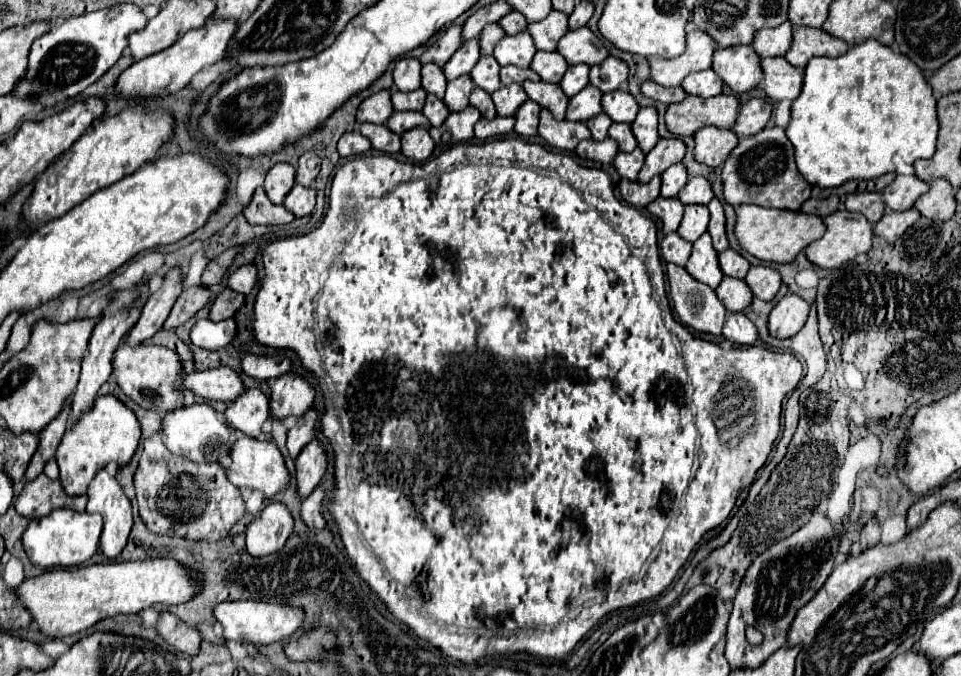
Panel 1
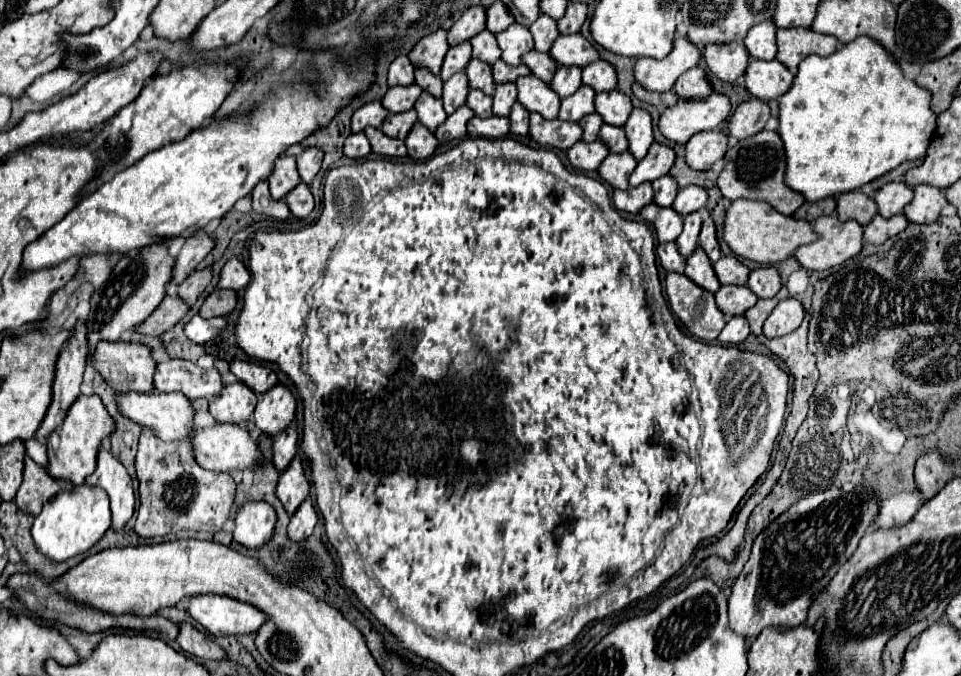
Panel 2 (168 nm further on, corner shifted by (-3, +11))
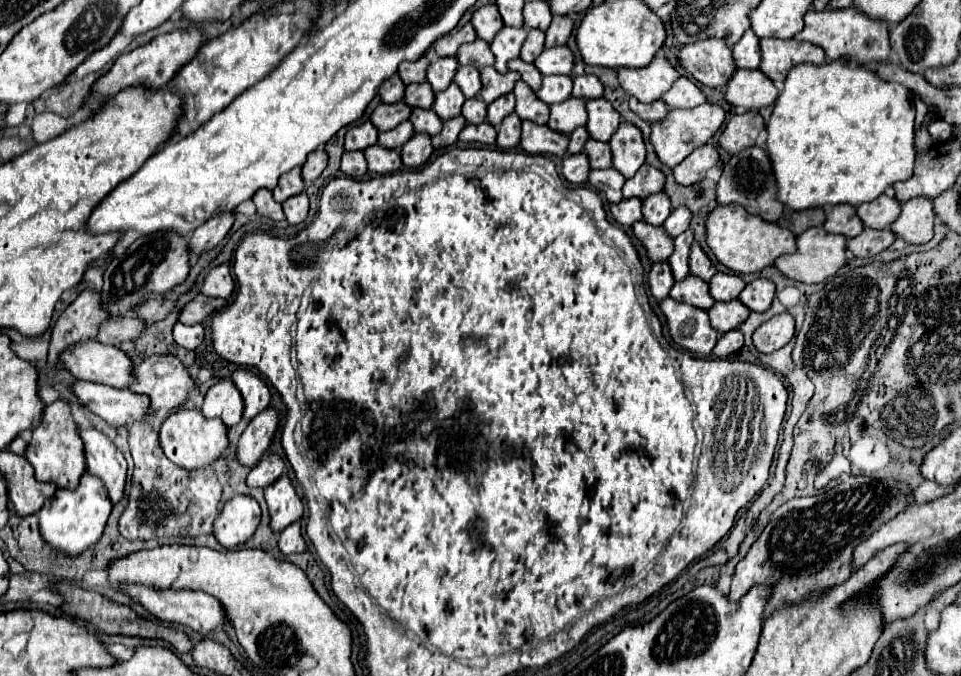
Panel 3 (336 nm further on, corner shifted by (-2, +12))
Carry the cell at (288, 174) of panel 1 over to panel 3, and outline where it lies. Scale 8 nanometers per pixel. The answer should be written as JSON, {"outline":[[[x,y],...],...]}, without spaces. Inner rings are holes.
{"outline":[[[293,168],[279,178],[279,184],[273,190],[273,196],[275,196],[275,202],[285,202],[287,198],[291,198],[295,194],[301,194],[301,192],[303,192],[301,168]]]}

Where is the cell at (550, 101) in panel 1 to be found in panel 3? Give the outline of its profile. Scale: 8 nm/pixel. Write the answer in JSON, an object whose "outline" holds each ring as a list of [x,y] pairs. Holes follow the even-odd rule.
{"outline":[[[519,80],[513,88],[513,94],[517,98],[515,112],[521,120],[531,120],[535,124],[545,124],[547,122],[549,106],[545,106],[545,102],[539,102],[535,92],[531,92],[529,86],[525,86],[525,82]]]}

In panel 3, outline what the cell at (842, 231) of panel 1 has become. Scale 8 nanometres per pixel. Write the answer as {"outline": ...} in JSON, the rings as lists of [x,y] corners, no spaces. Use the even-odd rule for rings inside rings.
{"outline":[[[815,226],[805,230],[803,234],[797,236],[797,252],[779,256],[775,260],[775,268],[789,280],[801,282],[801,284],[819,284],[825,282],[827,278],[835,276],[837,270],[845,264],[847,260],[847,250],[845,250],[847,240],[837,236],[837,234],[825,234],[823,226]]]}

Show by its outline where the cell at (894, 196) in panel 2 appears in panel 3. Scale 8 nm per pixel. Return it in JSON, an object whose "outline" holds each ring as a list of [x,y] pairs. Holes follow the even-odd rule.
{"outline":[[[883,194],[881,198],[877,198],[877,202],[859,204],[855,210],[865,228],[883,230],[883,228],[889,228],[897,220],[901,212],[901,204],[895,198],[889,198]]]}

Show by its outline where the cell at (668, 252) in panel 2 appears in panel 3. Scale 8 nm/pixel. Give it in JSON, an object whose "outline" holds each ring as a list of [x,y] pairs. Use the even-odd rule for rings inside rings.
{"outline":[[[657,262],[657,266],[651,268],[651,272],[647,274],[647,286],[651,296],[661,302],[669,296],[669,290],[673,286],[673,276],[669,274],[669,264],[667,262]]]}

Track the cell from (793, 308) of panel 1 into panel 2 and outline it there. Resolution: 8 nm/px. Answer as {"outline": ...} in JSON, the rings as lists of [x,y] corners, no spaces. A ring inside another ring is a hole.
{"outline":[[[788,297],[788,299],[780,301],[774,307],[774,311],[768,315],[768,319],[764,323],[764,333],[766,333],[766,337],[788,335],[800,327],[802,319],[804,319],[804,305],[798,299]]]}

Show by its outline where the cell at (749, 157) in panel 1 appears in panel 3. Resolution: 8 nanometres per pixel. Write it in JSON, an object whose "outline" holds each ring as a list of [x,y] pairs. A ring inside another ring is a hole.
{"outline":[[[751,146],[749,150],[743,150],[741,154],[733,156],[721,174],[721,180],[717,182],[717,202],[719,204],[739,204],[743,206],[749,214],[755,214],[763,218],[765,222],[775,222],[781,218],[783,208],[775,200],[775,182],[773,182],[773,172],[769,168],[769,158],[763,148]]]}

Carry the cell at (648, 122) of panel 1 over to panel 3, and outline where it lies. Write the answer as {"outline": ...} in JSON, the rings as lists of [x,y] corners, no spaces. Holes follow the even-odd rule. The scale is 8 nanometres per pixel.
{"outline":[[[621,122],[617,132],[609,140],[611,154],[613,154],[613,168],[625,178],[633,178],[633,174],[645,162],[645,144],[641,132],[629,124]]]}

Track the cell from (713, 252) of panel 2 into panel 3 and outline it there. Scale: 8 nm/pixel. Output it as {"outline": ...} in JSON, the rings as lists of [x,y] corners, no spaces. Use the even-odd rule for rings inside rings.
{"outline":[[[695,242],[695,244],[691,246],[691,256],[689,256],[689,274],[691,274],[691,276],[697,276],[697,278],[701,278],[701,280],[705,280],[705,282],[709,282],[715,272],[717,272],[715,266],[711,264],[711,260],[707,258],[707,254],[705,254],[705,252],[699,248],[699,244]]]}

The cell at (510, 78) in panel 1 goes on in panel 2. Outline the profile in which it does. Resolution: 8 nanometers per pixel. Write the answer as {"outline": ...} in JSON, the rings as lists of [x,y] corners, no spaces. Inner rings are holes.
{"outline":[[[498,59],[492,65],[492,73],[494,73],[494,81],[496,83],[506,83],[506,81],[516,81],[522,75],[530,75],[530,69],[526,65],[512,67],[512,65],[506,65],[502,59]]]}

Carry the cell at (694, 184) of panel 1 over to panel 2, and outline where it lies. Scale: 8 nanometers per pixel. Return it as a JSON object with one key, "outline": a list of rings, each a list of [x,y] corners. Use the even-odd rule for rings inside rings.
{"outline":[[[686,185],[680,189],[676,201],[674,201],[674,209],[680,213],[680,215],[688,215],[690,211],[696,211],[696,209],[702,209],[708,201],[708,193],[702,191],[702,187],[698,185]]]}

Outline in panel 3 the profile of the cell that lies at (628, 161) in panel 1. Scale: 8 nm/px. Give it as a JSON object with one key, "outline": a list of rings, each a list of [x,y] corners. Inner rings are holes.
{"outline":[[[609,168],[609,170],[593,170],[589,174],[587,182],[597,192],[605,194],[605,198],[607,198],[609,204],[617,204],[617,202],[623,200],[621,188],[625,184],[625,178],[621,178],[621,174],[617,174],[613,168]]]}

